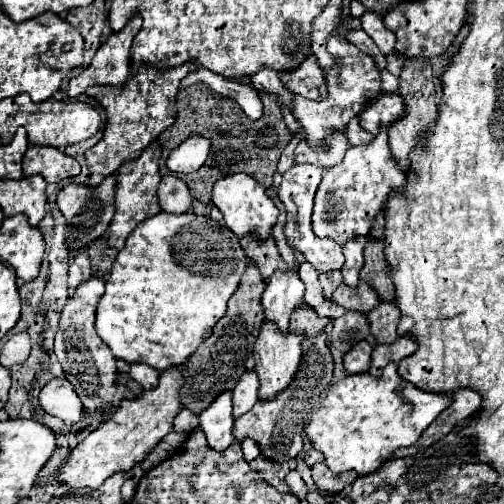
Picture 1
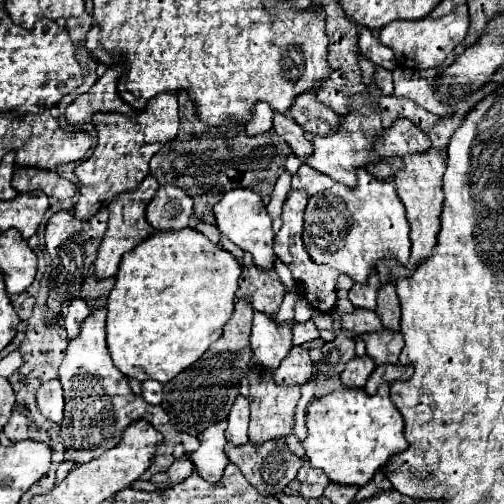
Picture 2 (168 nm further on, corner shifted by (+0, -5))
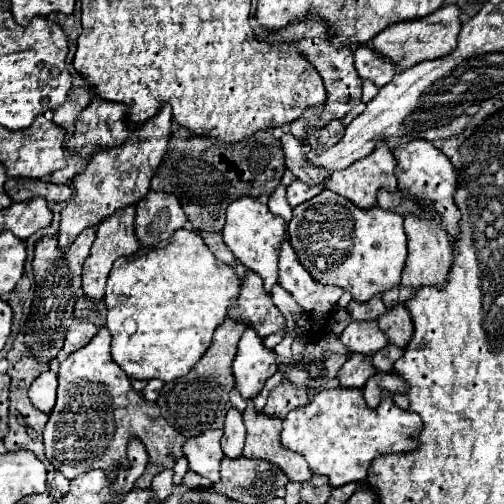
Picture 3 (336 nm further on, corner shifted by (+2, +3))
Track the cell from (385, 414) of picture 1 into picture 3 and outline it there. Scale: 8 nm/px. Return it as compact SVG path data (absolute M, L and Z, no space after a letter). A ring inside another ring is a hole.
M330 388L318 392L306 406L296 408L284 418L282 444L300 452L314 474L330 478L330 486L364 482L368 466L380 454L406 452L416 446L412 436L420 426L420 416L398 408L390 394L382 392L378 408L370 408L358 388Z

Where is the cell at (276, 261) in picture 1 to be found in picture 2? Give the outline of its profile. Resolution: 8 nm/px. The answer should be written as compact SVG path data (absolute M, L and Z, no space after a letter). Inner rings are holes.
M246 254L242 262L242 280L240 288L236 292L236 300L244 298L252 304L256 312L268 314L268 318L274 318L280 310L282 298L284 298L284 286L278 280L276 270L260 270L252 264L252 258Z

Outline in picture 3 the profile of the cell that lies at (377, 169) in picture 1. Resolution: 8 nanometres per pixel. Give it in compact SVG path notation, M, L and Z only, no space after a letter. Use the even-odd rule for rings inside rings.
M326 188L312 200L306 200L292 210L288 236L290 236L292 248L296 250L306 270L314 276L314 280L322 284L336 284L352 292L354 300L366 302L374 294L380 294L400 282L400 274L406 262L406 234L404 234L402 222L404 218L394 208L386 210L386 208L380 208L378 204L372 208L358 208L348 198L340 198L340 194Z

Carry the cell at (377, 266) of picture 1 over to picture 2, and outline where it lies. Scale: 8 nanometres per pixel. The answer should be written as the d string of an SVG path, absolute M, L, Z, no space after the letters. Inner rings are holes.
M384 284L380 288L376 314L382 320L384 328L400 332L400 302L398 302L398 294L394 290L394 284Z

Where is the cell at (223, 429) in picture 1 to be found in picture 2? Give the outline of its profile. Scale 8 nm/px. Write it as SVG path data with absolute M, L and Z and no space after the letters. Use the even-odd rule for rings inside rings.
M224 420L210 426L208 430L204 430L198 436L200 448L190 454L190 462L194 464L194 470L210 484L216 484L216 480L220 480L220 476L224 474L224 468L228 464L228 458L224 452L224 446L226 446L224 430L226 430Z

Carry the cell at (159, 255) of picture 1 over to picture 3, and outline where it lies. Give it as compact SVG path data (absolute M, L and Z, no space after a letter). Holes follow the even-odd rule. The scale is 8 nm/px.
M180 228L170 240L164 240L152 248L140 248L128 258L118 258L112 266L106 284L106 308L108 320L106 328L112 334L112 358L128 374L128 378L150 380L158 378L170 382L178 376L184 376L196 360L208 350L214 330L224 322L226 310L234 306L234 300L240 292L240 278L234 268L222 264L204 244L202 236ZM134 320L136 328L130 330L124 322Z

